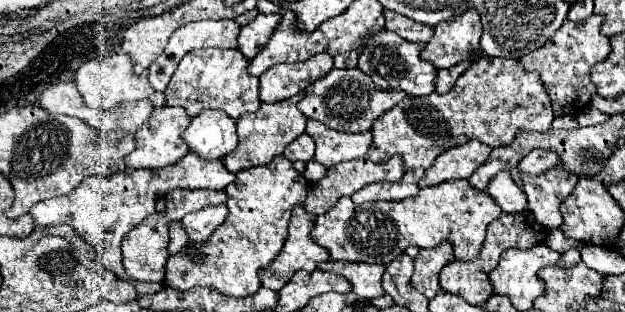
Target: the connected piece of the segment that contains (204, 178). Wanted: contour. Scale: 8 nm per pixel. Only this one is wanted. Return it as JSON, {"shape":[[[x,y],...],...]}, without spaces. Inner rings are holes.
{"shape":[[[190,152],[170,168],[150,168],[150,170],[126,168],[124,172],[116,172],[110,176],[86,178],[68,196],[50,198],[34,204],[34,208],[30,208],[30,216],[34,218],[34,228],[68,224],[76,232],[76,236],[80,236],[104,258],[104,266],[110,272],[114,272],[120,280],[130,282],[130,276],[126,276],[126,270],[122,266],[120,242],[136,224],[140,224],[146,216],[150,216],[156,210],[158,196],[168,194],[174,188],[224,190],[230,182],[234,182],[234,178],[236,176],[228,172],[220,160],[212,160],[212,162],[202,160],[200,156],[194,156],[194,152]]]}

